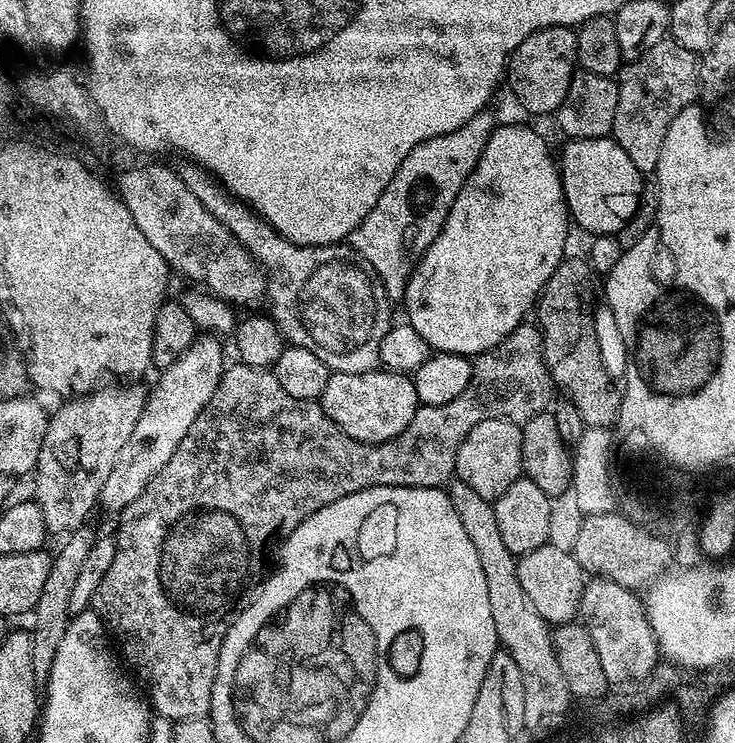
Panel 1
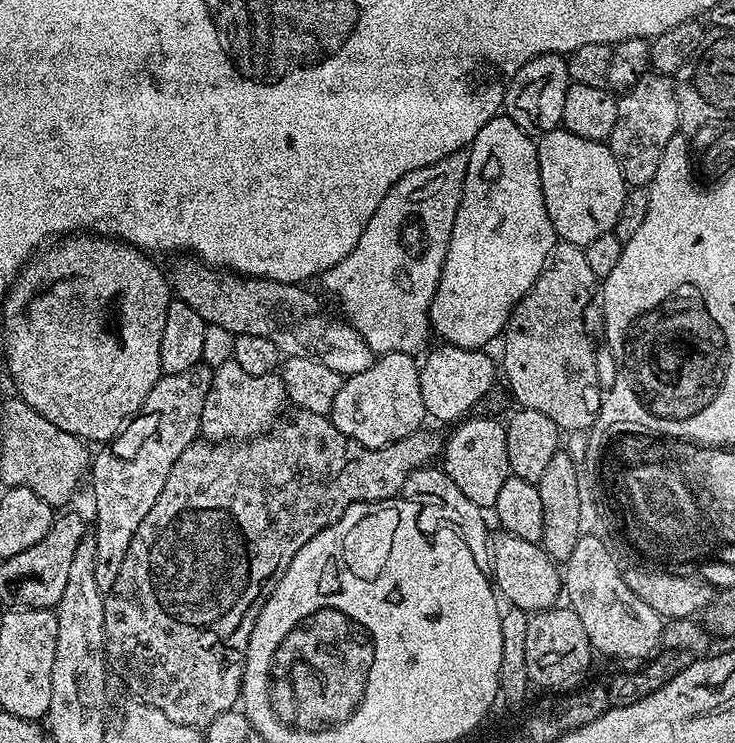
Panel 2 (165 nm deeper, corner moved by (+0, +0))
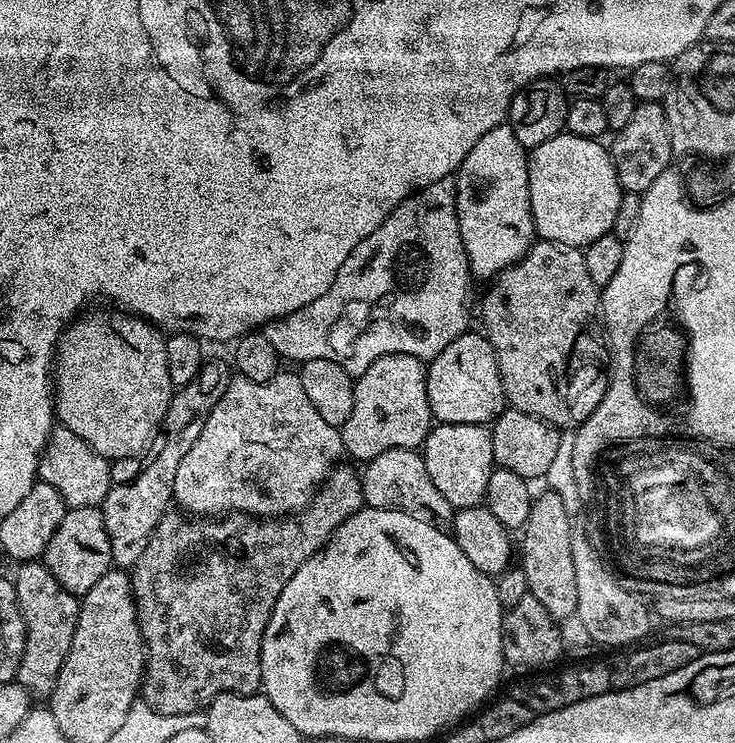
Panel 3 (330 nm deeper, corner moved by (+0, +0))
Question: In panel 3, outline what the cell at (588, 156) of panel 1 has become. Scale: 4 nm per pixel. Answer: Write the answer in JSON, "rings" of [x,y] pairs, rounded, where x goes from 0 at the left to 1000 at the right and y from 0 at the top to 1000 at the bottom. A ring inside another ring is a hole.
{"rings":[[[771,175],[722,201],[718,211],[718,249],[721,250],[721,283],[727,293],[731,319],[751,324],[765,332],[793,336],[803,326],[831,314],[835,293],[841,293],[841,277],[846,254],[835,229],[831,203],[820,199],[816,188],[782,183]]]}

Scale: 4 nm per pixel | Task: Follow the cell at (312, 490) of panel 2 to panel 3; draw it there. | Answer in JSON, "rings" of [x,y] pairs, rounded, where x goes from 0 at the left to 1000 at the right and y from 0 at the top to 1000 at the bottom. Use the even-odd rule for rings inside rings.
{"rings":[[[468,629],[453,630],[441,650],[430,658],[422,677],[407,689],[385,697],[316,692],[290,703],[239,686],[223,690],[204,729],[199,729],[193,751],[188,751],[177,767],[185,830],[199,873],[195,946],[220,961],[259,961],[273,957],[303,931],[328,931],[331,937],[341,937],[355,930],[356,859],[389,783],[400,778],[411,756],[445,732],[471,696],[497,682],[491,637],[486,631],[483,635]]]}

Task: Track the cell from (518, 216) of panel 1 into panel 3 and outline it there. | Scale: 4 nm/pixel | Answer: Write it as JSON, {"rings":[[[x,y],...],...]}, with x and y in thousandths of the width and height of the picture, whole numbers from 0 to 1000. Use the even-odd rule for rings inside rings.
{"rings":[[[682,170],[656,180],[618,233],[623,304],[644,373],[679,371],[695,355],[703,355],[731,322],[721,283],[718,211],[705,186],[699,186],[697,171]]]}

